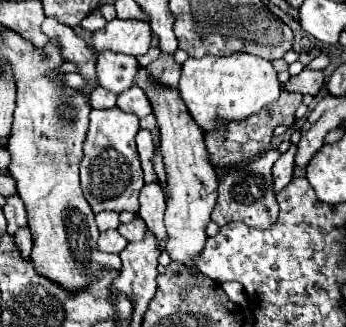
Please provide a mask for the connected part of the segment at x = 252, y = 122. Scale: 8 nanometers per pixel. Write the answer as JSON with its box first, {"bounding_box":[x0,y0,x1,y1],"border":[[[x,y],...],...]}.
{"bounding_box":[205,91,303,167],"border":[[[281,91],[281,97],[277,101],[273,101],[271,105],[267,105],[267,109],[261,109],[261,113],[255,113],[255,117],[247,117],[247,121],[231,121],[231,125],[227,125],[227,129],[219,129],[219,133],[205,133],[205,145],[211,157],[213,167],[235,167],[241,161],[253,159],[259,153],[269,149],[269,143],[273,141],[273,129],[277,125],[293,125],[295,123],[295,109],[301,105],[303,95],[301,93],[289,93],[289,91]]]}

